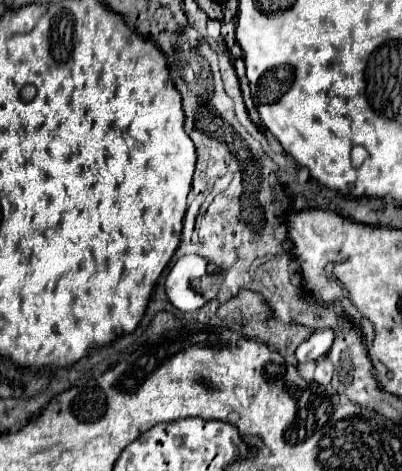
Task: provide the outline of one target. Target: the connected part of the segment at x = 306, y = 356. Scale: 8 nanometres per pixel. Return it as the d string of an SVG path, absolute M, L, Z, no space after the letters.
M328 330L314 332L310 338L306 338L296 348L296 360L302 362L302 364L308 362L308 360L316 360L316 358L324 356L330 346L332 346L332 332L328 332Z

